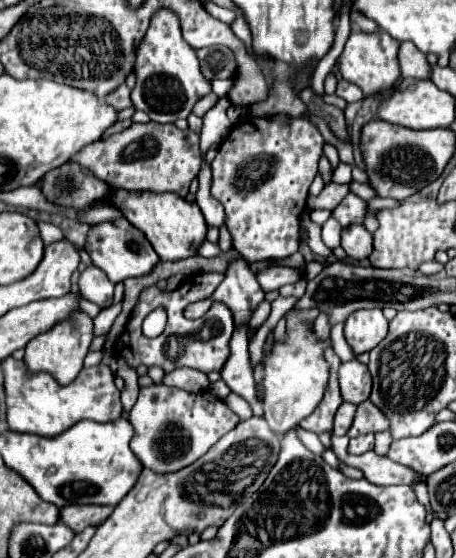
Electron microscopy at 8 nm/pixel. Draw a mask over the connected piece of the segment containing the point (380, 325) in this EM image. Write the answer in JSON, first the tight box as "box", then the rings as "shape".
{"box":[344,309,388,355],"shape":[[[382,309],[354,311],[344,321],[344,337],[356,355],[374,349],[388,333],[388,321]]]}

